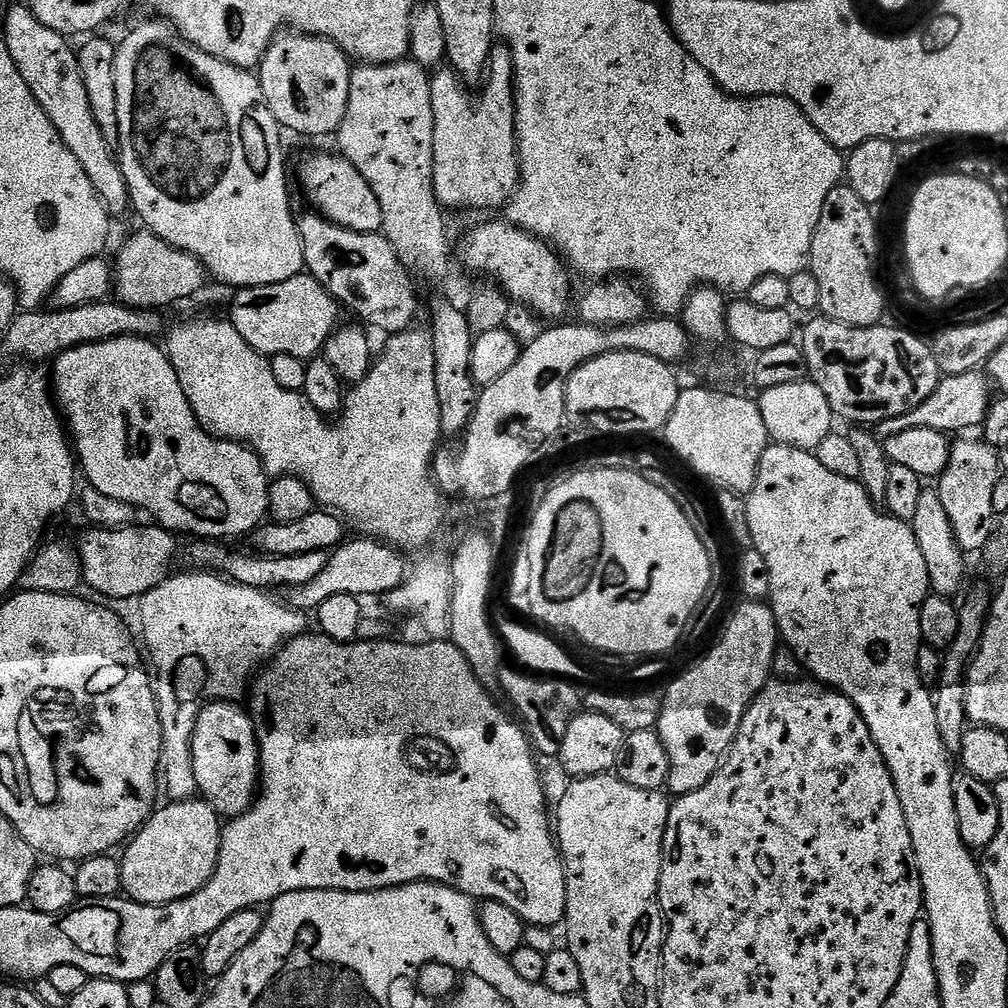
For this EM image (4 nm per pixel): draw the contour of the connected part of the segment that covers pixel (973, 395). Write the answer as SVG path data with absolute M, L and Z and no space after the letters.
M983 371L944 376L940 385L930 394L930 398L926 398L926 402L914 406L914 410L898 418L886 418L881 424L875 425L874 431L881 438L902 434L902 430L910 430L918 426L926 426L930 430L949 434L964 434L967 433L964 432L967 428L979 429L983 425L984 419L988 416L988 409L992 407L993 399L993 385Z

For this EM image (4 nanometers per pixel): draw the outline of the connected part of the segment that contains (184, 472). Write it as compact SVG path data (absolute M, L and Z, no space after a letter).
M124 336L98 341L93 344L78 345L76 348L66 349L55 357L56 369L50 372L50 384L54 389L54 400L66 421L67 431L74 441L74 455L78 461L79 471L88 481L87 487L102 490L106 498L118 498L118 502L126 502L132 509L145 508L153 516L159 527L167 528L169 532L183 534L189 532L192 538L228 538L224 536L244 536L256 531L265 523L269 515L268 485L270 477L260 461L260 456L252 451L247 444L237 444L234 440L222 440L218 436L211 436L205 428L201 428L186 394L182 390L182 382L178 382L178 374L174 366L168 361L168 353L151 339L142 336Z

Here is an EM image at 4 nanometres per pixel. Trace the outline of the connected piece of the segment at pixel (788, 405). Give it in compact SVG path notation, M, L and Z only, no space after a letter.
M811 379L789 382L787 386L770 386L759 393L762 422L766 422L769 437L777 444L791 448L814 450L834 430L832 407L817 384Z

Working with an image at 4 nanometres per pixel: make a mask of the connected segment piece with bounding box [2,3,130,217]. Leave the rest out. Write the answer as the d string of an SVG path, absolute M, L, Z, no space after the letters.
M24 3L14 5L5 14L2 38L10 50L10 58L14 58L14 66L18 66L18 74L22 74L26 86L30 86L30 94L34 94L38 106L46 110L46 118L54 122L54 130L58 130L62 142L66 142L70 154L82 162L82 170L86 170L86 178L90 178L105 208L113 217L129 211L126 178L113 145L105 140L102 130L98 130L98 121L94 118L94 110L90 110L90 98L86 95L86 82L82 82L77 49L68 45L71 44L69 37L50 30L50 26L42 26L42 22L34 18L31 7Z

